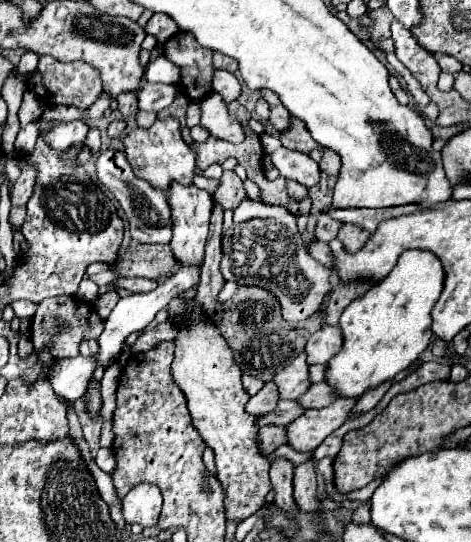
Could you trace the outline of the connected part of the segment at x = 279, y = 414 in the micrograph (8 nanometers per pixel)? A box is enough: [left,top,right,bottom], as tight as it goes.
[257,400,305,426]

